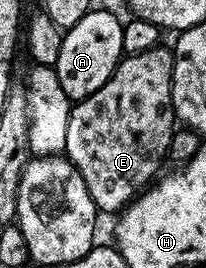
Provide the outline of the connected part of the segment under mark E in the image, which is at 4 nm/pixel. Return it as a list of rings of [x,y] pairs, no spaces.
[[[158,45],[147,49],[147,53],[125,55],[98,91],[72,104],[64,154],[75,165],[79,177],[83,177],[83,185],[87,185],[87,193],[91,193],[98,212],[120,213],[158,178],[161,162],[166,162],[169,154],[174,130],[173,52],[168,46]]]

